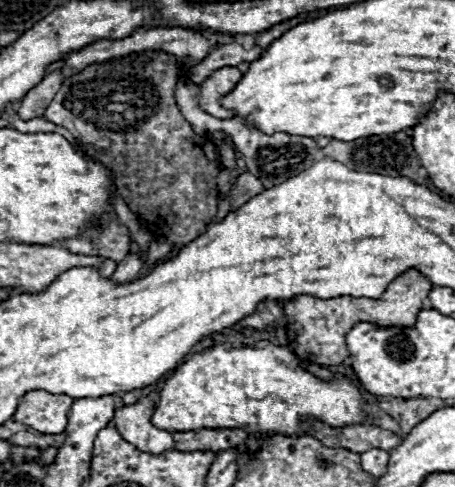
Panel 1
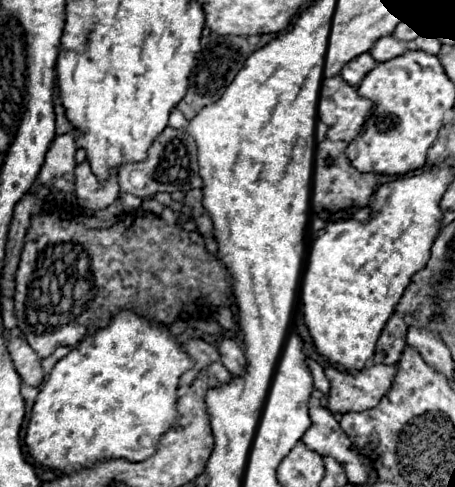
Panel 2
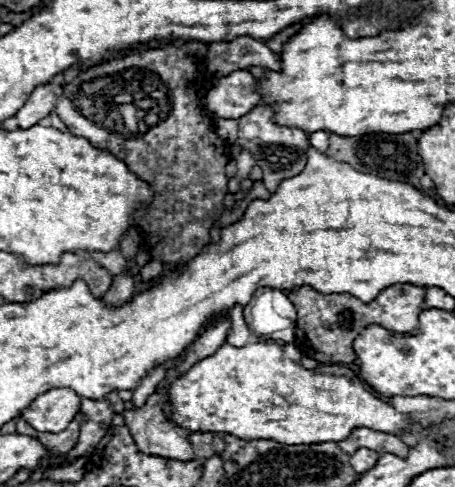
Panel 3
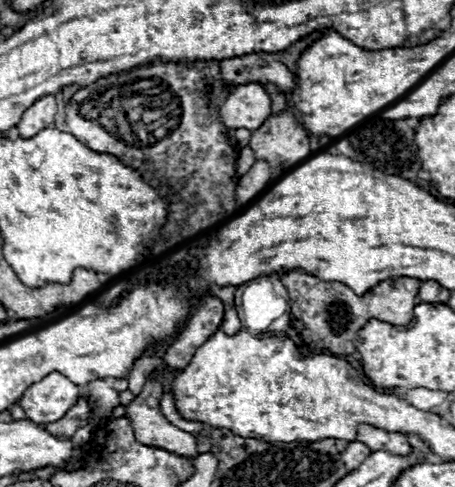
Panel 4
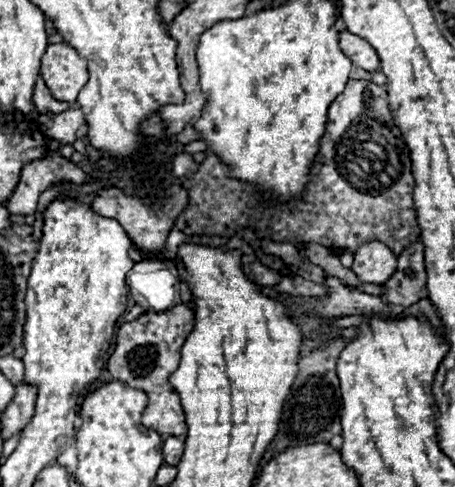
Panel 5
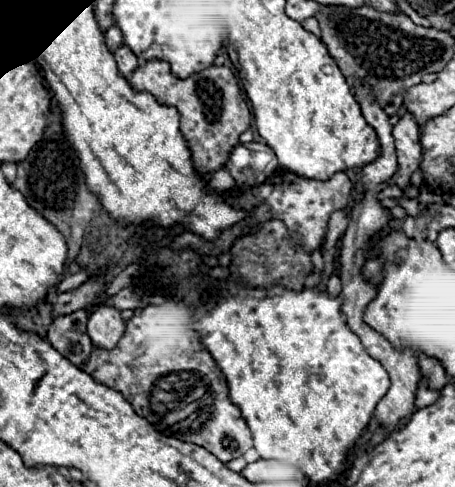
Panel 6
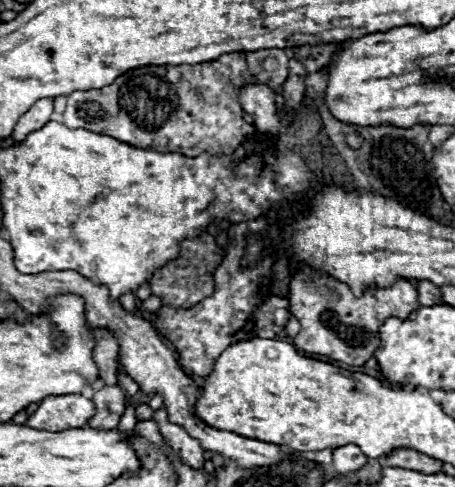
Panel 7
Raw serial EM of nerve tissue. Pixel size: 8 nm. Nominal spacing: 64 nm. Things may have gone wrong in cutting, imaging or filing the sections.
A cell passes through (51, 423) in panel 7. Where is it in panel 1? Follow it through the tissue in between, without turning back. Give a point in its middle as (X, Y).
(48, 413)

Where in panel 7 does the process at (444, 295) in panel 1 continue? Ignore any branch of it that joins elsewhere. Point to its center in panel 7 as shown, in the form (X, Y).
(429, 295)

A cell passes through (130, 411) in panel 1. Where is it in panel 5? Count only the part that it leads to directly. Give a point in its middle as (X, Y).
(36, 175)

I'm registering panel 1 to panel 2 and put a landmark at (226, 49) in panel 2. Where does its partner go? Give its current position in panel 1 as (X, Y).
(404, 157)

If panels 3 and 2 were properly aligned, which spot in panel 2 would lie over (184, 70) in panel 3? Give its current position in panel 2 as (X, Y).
(55, 215)

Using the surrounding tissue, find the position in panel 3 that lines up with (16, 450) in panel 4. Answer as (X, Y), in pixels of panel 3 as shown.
(21, 458)

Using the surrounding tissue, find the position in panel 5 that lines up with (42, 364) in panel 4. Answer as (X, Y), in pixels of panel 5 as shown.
(95, 65)

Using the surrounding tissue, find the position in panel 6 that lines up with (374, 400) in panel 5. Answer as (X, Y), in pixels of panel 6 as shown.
(14, 231)

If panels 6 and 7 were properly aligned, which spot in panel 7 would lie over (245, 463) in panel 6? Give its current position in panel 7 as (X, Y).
(56, 106)

